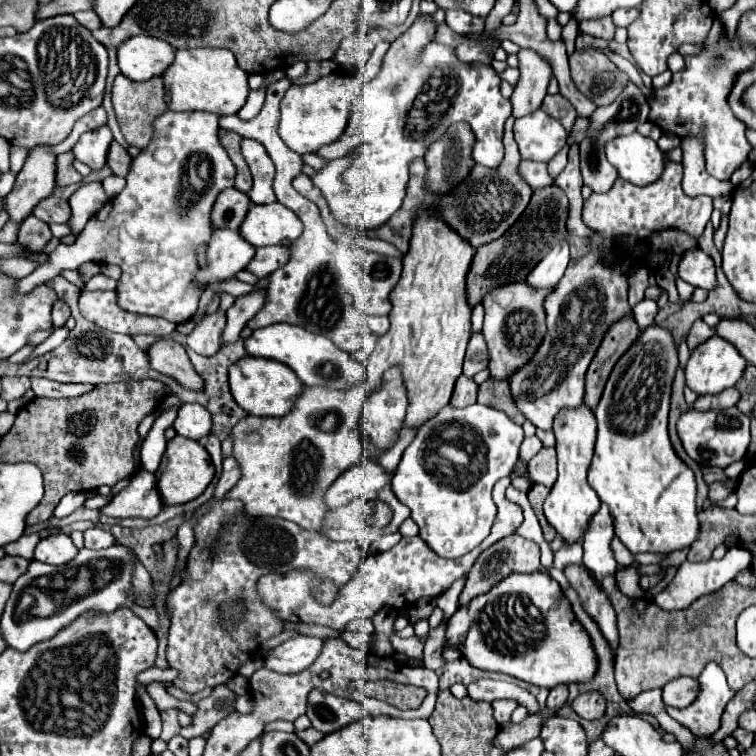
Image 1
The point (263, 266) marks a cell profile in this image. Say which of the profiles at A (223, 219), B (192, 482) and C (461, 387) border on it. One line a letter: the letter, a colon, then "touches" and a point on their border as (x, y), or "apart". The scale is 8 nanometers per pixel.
A: apart
B: apart
C: apart

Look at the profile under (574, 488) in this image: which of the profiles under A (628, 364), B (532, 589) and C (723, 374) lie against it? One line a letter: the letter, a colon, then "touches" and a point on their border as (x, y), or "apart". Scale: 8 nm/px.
A: touches (591, 459)
B: apart
C: apart

